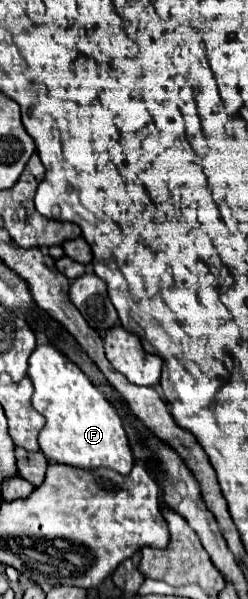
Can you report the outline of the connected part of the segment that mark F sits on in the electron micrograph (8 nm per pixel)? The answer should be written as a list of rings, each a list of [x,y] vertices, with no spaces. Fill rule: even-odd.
[[[37,346],[29,358],[29,372],[33,380],[33,408],[45,416],[45,426],[39,432],[39,446],[47,460],[91,470],[111,468],[119,474],[129,474],[135,458],[115,406],[101,394],[99,388],[87,380],[83,370],[73,364],[55,346]]]

